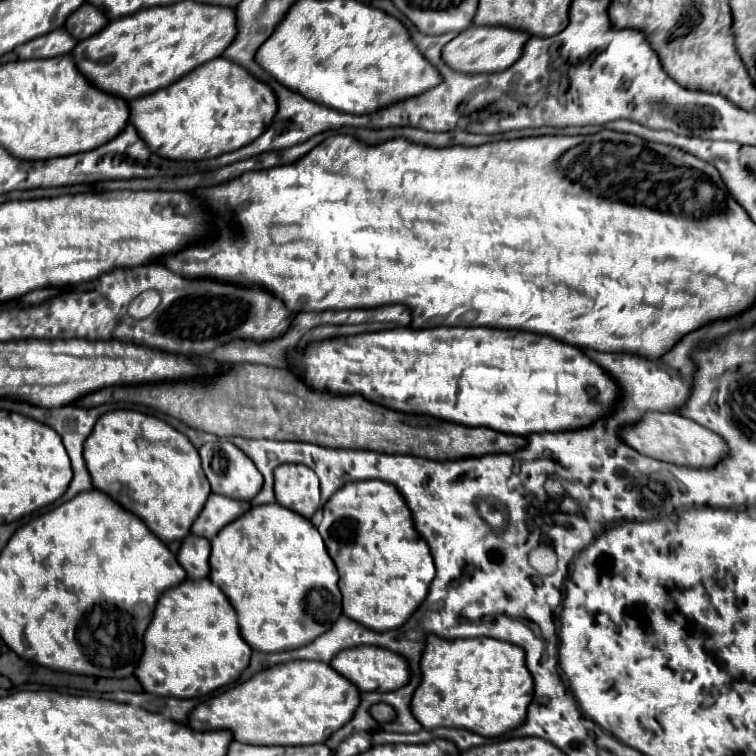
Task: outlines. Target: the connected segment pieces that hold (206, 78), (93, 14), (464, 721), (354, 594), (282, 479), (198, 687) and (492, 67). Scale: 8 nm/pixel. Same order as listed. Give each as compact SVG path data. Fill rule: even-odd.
M216 58L214 62L206 62L194 68L190 74L186 74L172 86L130 102L130 124L136 126L138 134L142 134L142 140L150 146L150 150L154 150L154 154L162 158L206 160L222 156L226 152L234 152L254 142L254 138L258 138L258 134L262 134L270 126L276 110L276 94L268 84L254 78L246 68L226 58Z
M88 2L82 4L64 24L64 30L70 30L76 40L86 40L94 34L98 34L110 20L102 10L96 6L90 6Z
M428 636L428 646L422 656L422 682L414 692L414 716L426 730L434 728L464 728L480 736L502 736L518 728L526 720L528 706L534 698L534 678L526 668L526 652L510 642L494 638L442 640Z
M364 480L350 482L342 486L324 506L324 520L318 526L322 534L328 554L334 560L340 574L340 592L342 592L342 610L348 618L360 622L366 628L376 632L386 632L400 628L412 612L424 602L428 588L434 580L436 568L426 540L418 534L412 512L398 492L396 486L382 480Z
M282 464L274 470L274 494L278 504L312 518L320 506L320 486L314 470L304 464Z
M188 578L158 600L136 676L150 694L196 698L238 680L250 654L252 648L238 634L238 616L226 594L210 578Z
M470 26L464 32L460 32L452 42L448 42L442 50L444 62L458 72L466 74L478 74L478 72L502 72L510 68L524 50L524 44L530 40L528 34L522 34L518 30L506 30L496 26Z

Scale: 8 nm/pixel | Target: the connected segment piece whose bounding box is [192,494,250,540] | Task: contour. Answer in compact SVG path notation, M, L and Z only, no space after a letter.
M210 494L206 506L192 526L192 534L212 540L226 524L234 522L246 510L250 510L250 502L226 498L222 494Z

